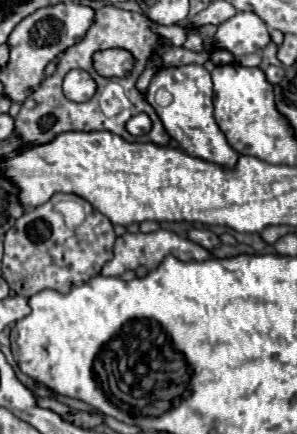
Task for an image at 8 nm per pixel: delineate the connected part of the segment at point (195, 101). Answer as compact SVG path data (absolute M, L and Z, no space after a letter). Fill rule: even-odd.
M188 64L182 68L160 68L156 76L150 82L148 88L148 102L156 108L166 132L182 146L182 150L194 158L218 164L222 168L234 168L240 154L226 142L226 136L218 128L214 120L214 106L212 106L212 80L210 72L204 66L198 64ZM158 88L166 88L172 96L174 102L166 108L154 104L154 94Z

